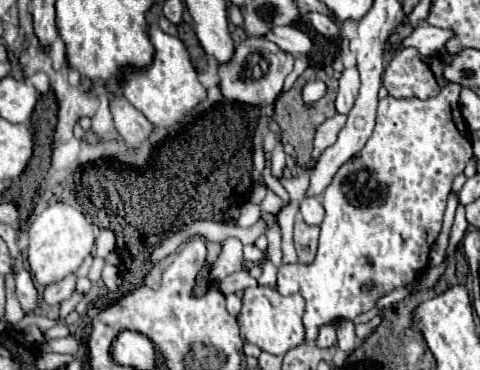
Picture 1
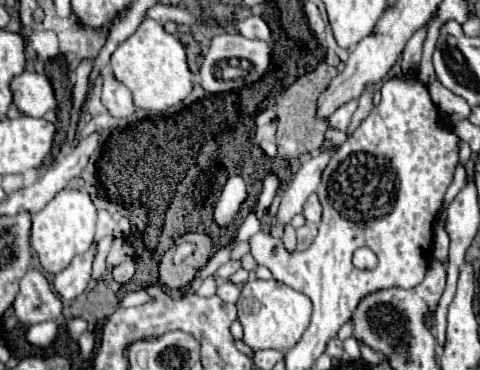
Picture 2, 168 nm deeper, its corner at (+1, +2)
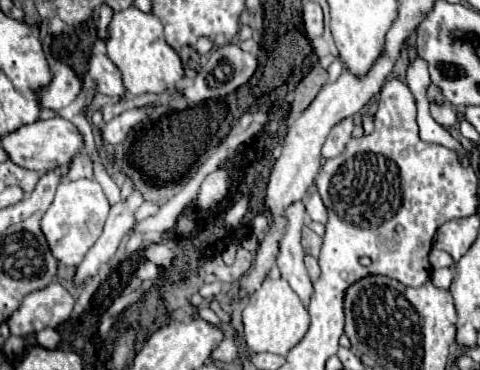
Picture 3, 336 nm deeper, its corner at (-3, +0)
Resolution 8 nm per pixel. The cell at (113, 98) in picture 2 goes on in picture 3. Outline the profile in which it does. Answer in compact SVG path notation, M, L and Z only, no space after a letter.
M95 53L89 59L89 75L97 83L99 93L109 97L119 97L121 101L127 99L121 71L111 63L111 59L105 53Z

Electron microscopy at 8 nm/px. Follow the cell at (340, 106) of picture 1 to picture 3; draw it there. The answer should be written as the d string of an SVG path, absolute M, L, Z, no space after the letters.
M343 119L341 123L337 123L337 127L331 129L325 145L323 145L323 157L329 159L329 157L337 157L345 145L349 143L351 139L351 131L353 131L353 119Z

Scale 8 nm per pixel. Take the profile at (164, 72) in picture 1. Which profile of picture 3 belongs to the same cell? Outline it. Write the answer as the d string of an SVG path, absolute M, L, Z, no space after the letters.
M129 7L113 15L113 21L109 25L107 55L123 73L125 89L133 97L145 93L161 95L185 77L181 57L173 47L169 47L169 43L165 43L163 23L155 15L143 13L137 7Z

